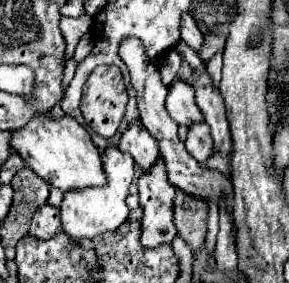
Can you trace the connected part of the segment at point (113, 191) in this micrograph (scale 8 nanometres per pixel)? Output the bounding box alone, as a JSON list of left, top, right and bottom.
[61,148,133,242]

